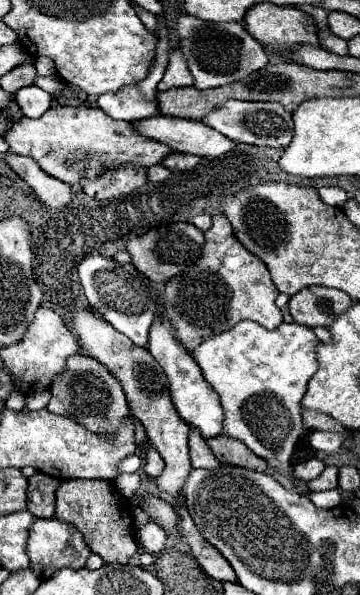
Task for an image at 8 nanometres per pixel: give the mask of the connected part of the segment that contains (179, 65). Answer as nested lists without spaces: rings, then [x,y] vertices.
[[[173,48],[169,52],[169,66],[167,66],[165,76],[159,82],[157,90],[163,92],[163,90],[175,88],[175,86],[193,86],[193,76],[191,76],[187,62],[183,58],[183,52],[179,48]]]

